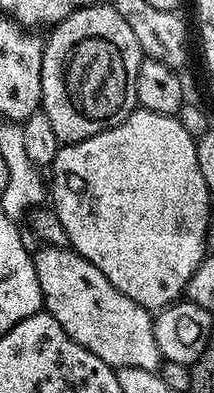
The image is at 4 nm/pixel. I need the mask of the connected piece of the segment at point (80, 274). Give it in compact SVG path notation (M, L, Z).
M42 246L39 252L33 253L34 266L36 268L36 278L40 282L42 299L45 311L50 313L60 326L64 326L64 334L68 334L70 340L75 340L84 350L96 354L108 367L119 370L124 367L139 367L140 370L153 372L159 367L160 357L156 350L156 340L152 334L154 321L151 313L145 308L141 308L128 294L120 294L92 262L88 262L79 252L67 246L65 248L53 248Z

